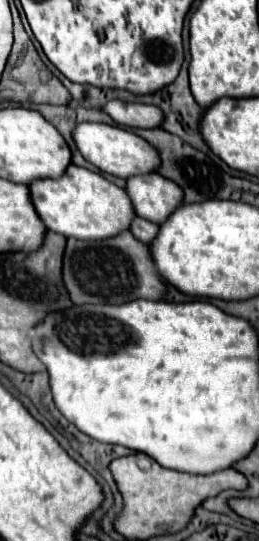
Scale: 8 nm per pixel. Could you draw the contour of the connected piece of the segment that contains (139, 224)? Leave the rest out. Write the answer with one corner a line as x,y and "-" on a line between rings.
134,216
134,218
132,218
132,224
130,224
130,232
132,232
140,242
148,244
148,242
156,236
158,224
152,224
152,222
148,222
148,220
140,218
140,216

